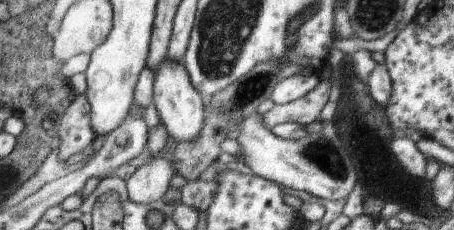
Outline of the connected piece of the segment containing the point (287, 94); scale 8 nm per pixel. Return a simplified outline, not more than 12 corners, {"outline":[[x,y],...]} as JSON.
{"outline":[[316,73],[280,80],[270,98],[287,104],[309,94],[320,82]]}

